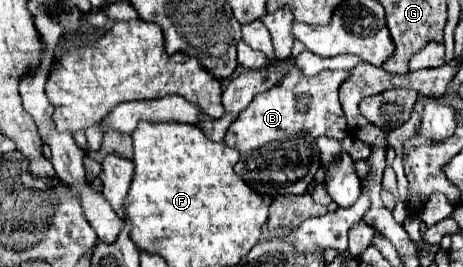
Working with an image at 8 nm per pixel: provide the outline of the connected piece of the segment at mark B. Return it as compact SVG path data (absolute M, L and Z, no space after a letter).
M289 64L283 82L263 94L257 94L249 108L237 116L227 130L225 144L241 154L255 150L255 176L251 188L257 194L303 194L307 190L319 168L315 140L319 136L337 140L347 136L347 120L337 96L339 84L347 76L347 70L323 70L317 76L307 78Z

